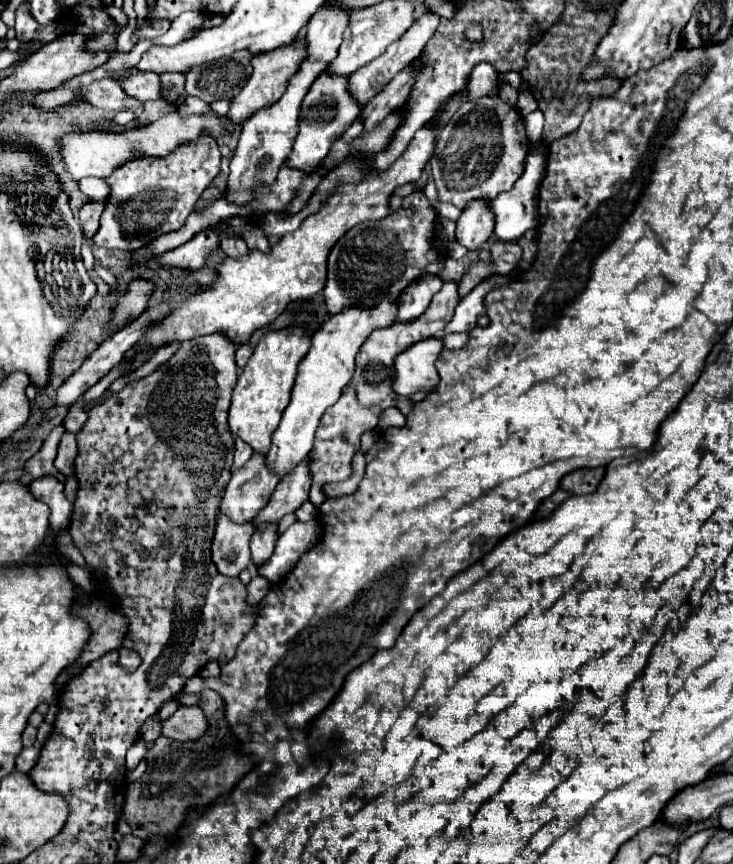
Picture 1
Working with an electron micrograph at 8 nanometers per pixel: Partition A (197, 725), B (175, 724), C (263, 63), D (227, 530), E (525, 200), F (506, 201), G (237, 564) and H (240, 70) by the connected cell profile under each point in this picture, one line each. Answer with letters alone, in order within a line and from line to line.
A B
C
D G
E F
H

